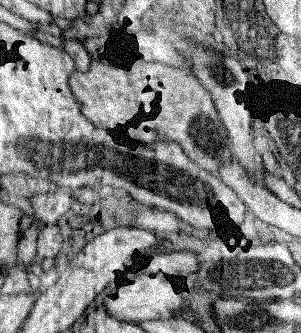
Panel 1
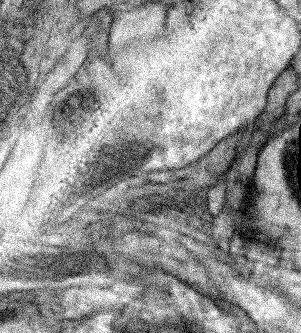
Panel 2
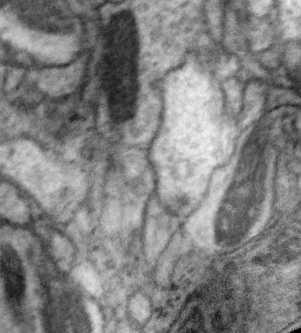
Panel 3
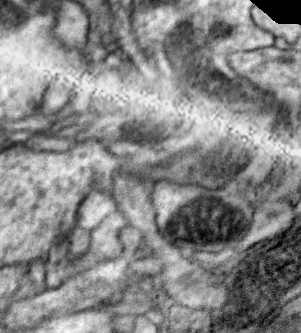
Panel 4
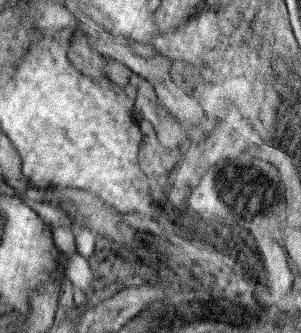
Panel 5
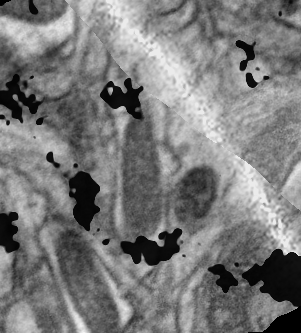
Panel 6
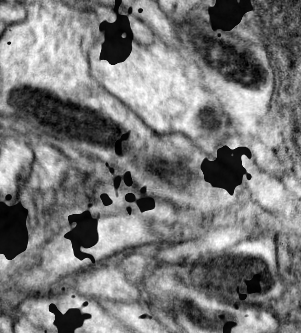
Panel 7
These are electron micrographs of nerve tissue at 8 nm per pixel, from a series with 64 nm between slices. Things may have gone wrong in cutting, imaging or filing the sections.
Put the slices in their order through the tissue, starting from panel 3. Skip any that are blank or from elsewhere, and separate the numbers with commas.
3, 7, 1, 6, 2, 5, 4

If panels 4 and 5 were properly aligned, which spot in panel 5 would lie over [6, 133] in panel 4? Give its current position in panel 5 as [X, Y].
[21, 193]

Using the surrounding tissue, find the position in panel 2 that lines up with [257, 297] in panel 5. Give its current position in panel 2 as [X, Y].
[40, 249]

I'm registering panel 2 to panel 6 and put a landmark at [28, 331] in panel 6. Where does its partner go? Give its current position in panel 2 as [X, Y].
[30, 331]

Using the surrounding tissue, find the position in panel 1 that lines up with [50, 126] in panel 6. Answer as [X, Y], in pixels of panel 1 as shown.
[84, 250]

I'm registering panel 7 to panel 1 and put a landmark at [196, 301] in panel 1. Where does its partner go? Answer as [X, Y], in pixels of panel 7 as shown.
[173, 294]

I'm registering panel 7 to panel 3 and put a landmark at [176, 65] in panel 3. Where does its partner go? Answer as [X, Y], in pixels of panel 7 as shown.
[86, 62]

